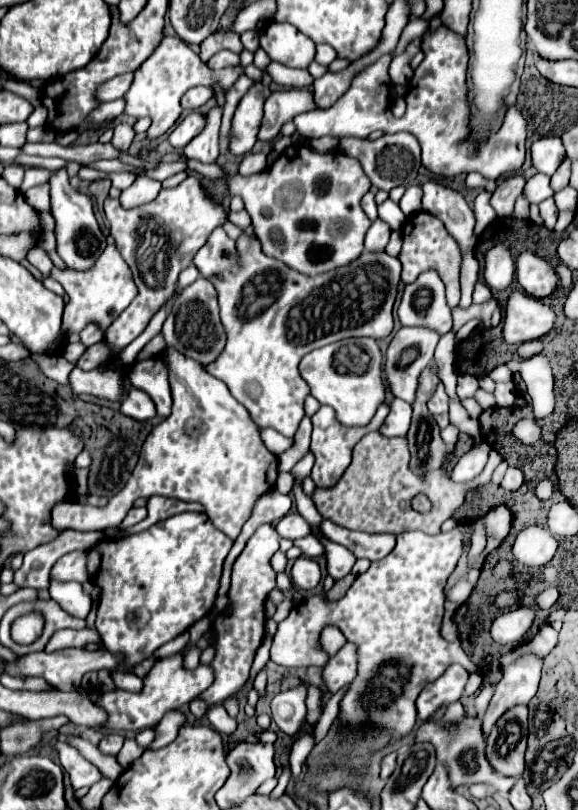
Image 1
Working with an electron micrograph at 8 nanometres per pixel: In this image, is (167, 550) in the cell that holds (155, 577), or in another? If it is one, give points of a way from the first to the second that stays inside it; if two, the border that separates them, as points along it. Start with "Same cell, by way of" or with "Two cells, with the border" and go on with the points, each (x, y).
Same cell, by way of (164, 564)

